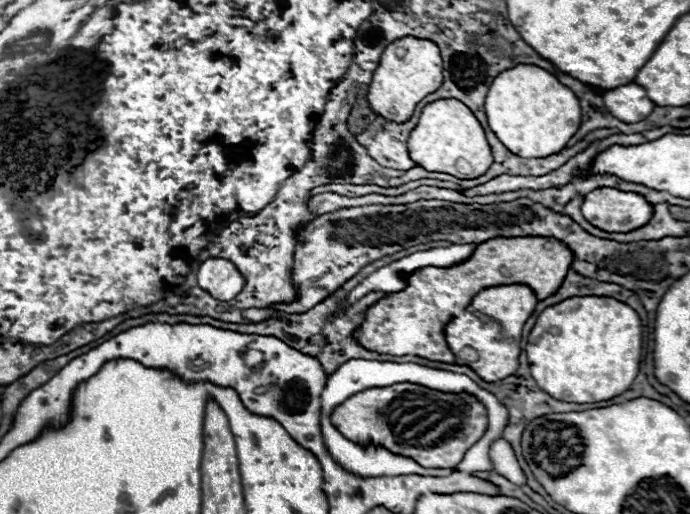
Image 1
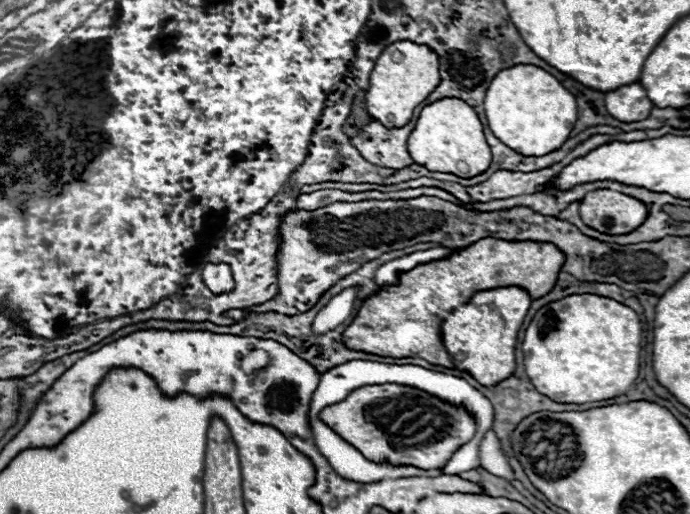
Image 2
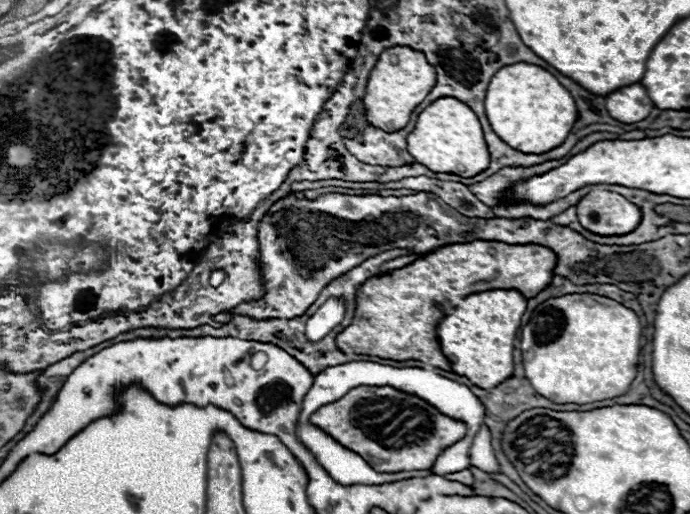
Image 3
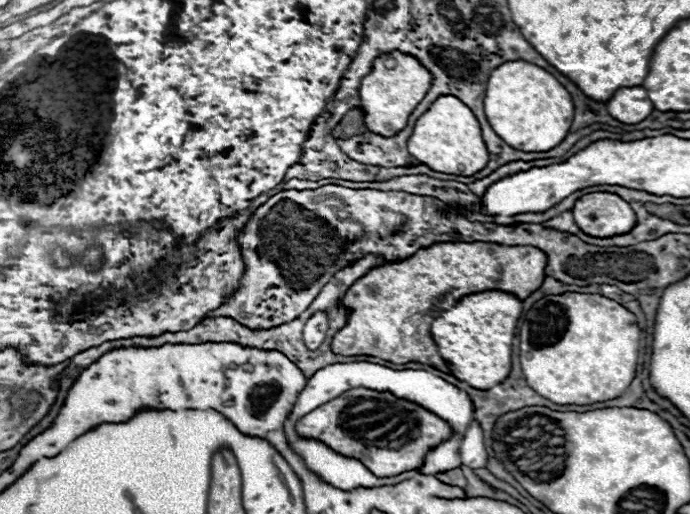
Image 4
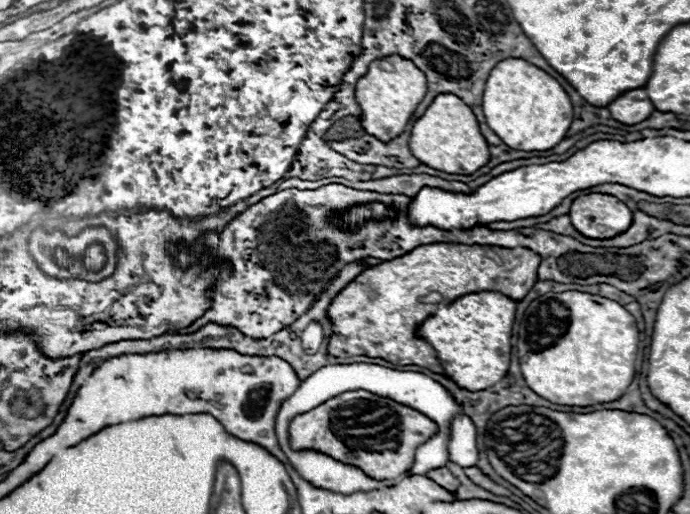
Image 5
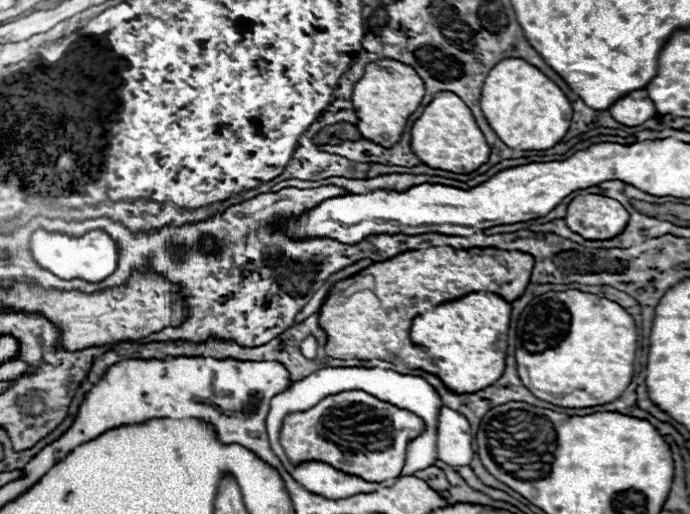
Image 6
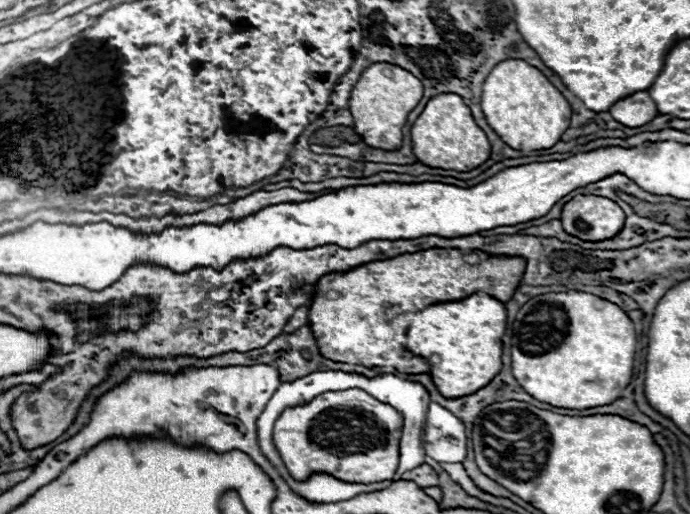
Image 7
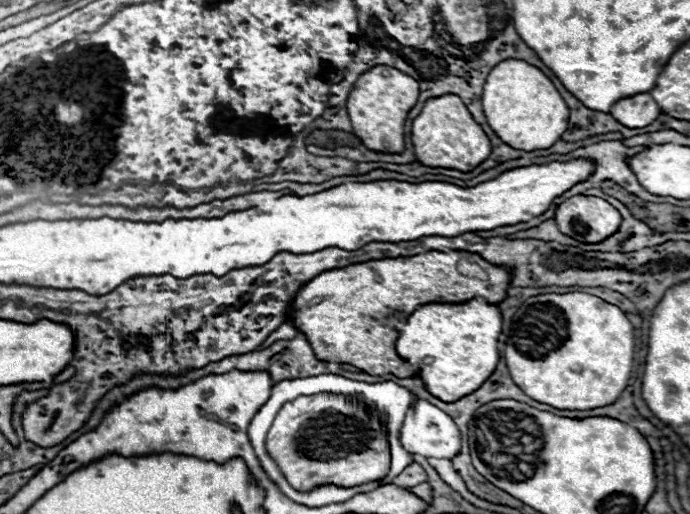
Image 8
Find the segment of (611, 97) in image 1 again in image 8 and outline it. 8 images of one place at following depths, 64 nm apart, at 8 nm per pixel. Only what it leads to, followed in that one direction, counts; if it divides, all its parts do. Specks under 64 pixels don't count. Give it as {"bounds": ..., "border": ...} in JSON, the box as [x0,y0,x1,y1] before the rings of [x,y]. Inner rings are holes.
{"bounds":[610,94,662,128],"border":[[[636,94],[636,98],[624,98],[624,102],[616,102],[610,114],[628,128],[644,128],[662,112],[650,94]]]}

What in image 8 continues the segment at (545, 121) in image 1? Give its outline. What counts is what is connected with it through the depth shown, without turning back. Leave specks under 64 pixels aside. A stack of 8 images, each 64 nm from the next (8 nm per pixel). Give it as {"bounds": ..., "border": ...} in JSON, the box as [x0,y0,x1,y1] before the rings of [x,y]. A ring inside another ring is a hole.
{"bounds":[482,60,570,152],"border":[[[504,60],[492,68],[492,72],[488,74],[486,84],[484,84],[482,108],[484,108],[490,128],[502,138],[502,142],[506,142],[508,146],[512,146],[516,150],[532,152],[532,150],[550,148],[552,144],[556,144],[560,140],[560,136],[568,128],[570,110],[568,110],[566,102],[562,100],[562,96],[558,94],[558,90],[554,88],[554,84],[544,76],[542,70],[538,70],[536,66],[530,66],[528,62],[520,62],[520,60]]]}

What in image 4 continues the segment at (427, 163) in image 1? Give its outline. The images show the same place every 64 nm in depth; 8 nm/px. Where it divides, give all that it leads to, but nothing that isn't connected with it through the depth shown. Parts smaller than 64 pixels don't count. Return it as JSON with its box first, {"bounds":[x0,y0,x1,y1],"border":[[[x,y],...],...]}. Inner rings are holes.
{"bounds":[408,96,488,176],"border":[[[440,96],[418,120],[408,138],[408,152],[434,172],[472,176],[488,164],[488,150],[482,140],[482,130],[472,110],[456,96]]]}

